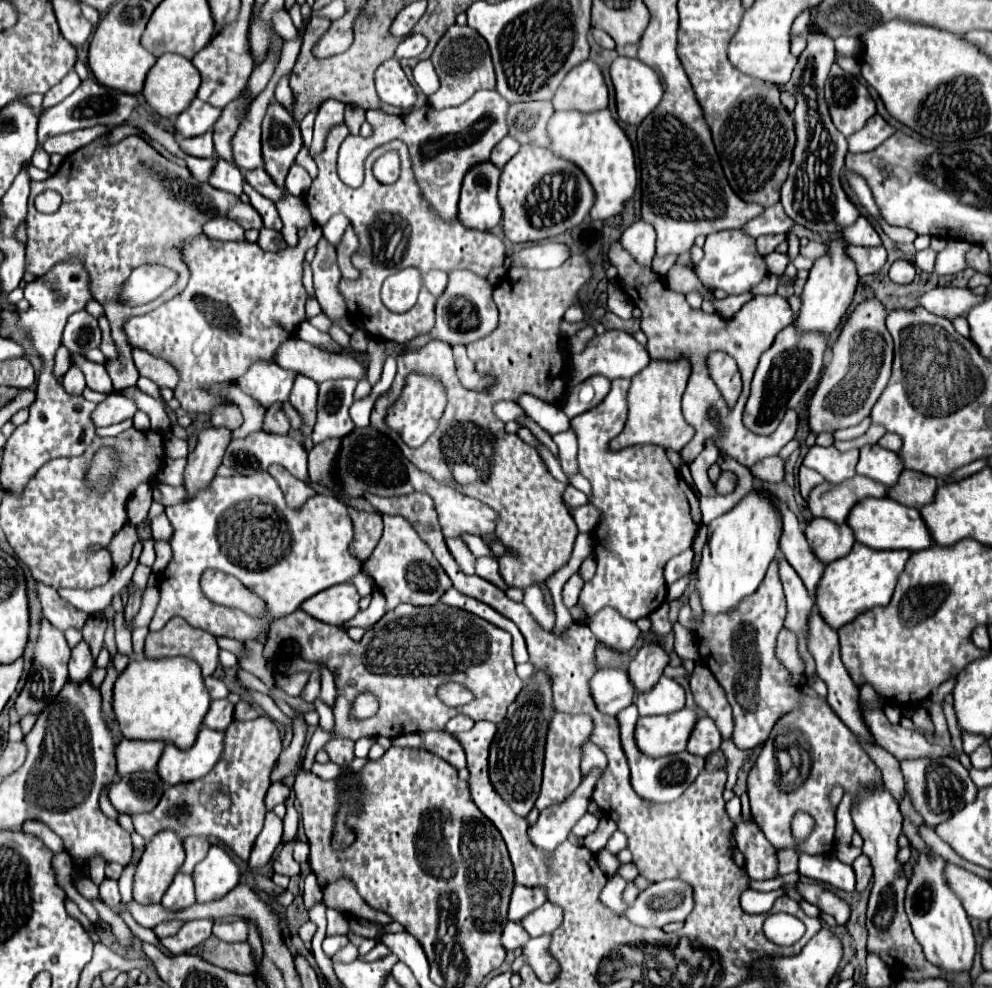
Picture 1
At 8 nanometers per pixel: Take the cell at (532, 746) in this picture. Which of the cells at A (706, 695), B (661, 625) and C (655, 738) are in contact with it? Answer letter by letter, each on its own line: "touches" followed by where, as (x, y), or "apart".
A: apart
B: apart
C: apart

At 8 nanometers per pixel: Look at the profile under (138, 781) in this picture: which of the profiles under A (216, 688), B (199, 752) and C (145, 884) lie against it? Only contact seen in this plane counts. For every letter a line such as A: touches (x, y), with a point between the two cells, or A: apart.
A: apart
B: touches (161, 778)
C: apart

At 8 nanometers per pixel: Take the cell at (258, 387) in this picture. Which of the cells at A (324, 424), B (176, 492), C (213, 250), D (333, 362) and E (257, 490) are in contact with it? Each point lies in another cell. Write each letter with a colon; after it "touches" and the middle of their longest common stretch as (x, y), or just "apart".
A: apart
B: apart
C: touches (251, 364)
D: touches (283, 368)
E: apart

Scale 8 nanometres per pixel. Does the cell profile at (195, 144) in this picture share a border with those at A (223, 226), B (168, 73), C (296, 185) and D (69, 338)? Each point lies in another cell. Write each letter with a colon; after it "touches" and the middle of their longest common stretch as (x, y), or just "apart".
A: apart
B: apart
C: apart
D: apart

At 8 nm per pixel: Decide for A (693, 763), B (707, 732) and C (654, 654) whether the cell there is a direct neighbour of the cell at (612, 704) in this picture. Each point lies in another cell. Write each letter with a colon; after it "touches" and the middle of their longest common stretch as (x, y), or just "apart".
A: touches (623, 708)
B: apart
C: touches (630, 679)

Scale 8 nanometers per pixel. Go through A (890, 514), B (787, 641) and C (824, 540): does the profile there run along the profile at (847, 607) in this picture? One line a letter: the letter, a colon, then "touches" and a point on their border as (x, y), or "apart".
A: touches (882, 549)
B: apart
C: touches (843, 556)

